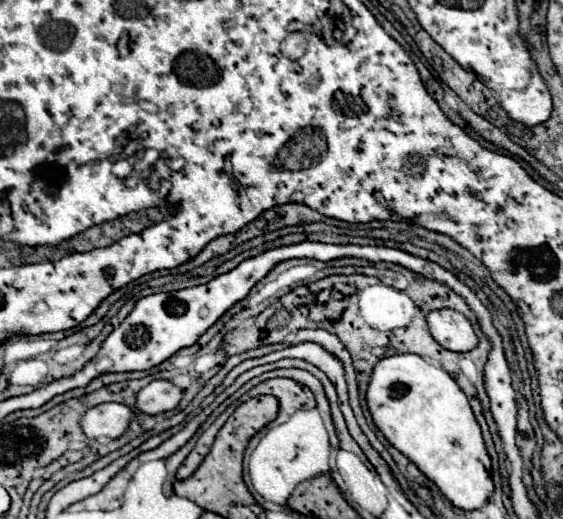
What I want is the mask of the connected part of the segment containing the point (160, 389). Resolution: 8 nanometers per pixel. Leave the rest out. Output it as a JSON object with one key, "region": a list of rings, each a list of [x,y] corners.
{"region":[[[158,379],[158,381],[152,381],[152,383],[148,383],[146,387],[140,389],[136,407],[142,413],[156,415],[156,413],[164,413],[164,411],[178,407],[180,399],[182,399],[180,387],[176,387],[172,381]]]}

